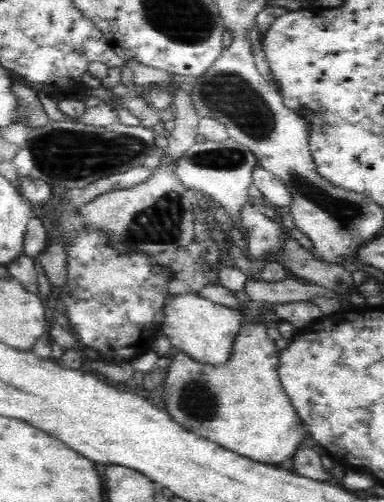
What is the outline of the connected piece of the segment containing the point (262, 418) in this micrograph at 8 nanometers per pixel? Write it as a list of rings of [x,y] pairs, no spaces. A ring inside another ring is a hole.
[[[251,313],[237,332],[232,352],[224,364],[204,364],[203,361],[194,360],[184,351],[180,351],[167,367],[160,392],[164,392],[164,406],[168,414],[186,430],[204,436],[208,440],[214,440],[224,448],[252,458],[258,463],[266,462],[268,465],[277,466],[286,458],[295,456],[306,438],[307,427],[280,382],[279,350],[276,348],[275,340],[268,337],[266,329],[265,316]]]

